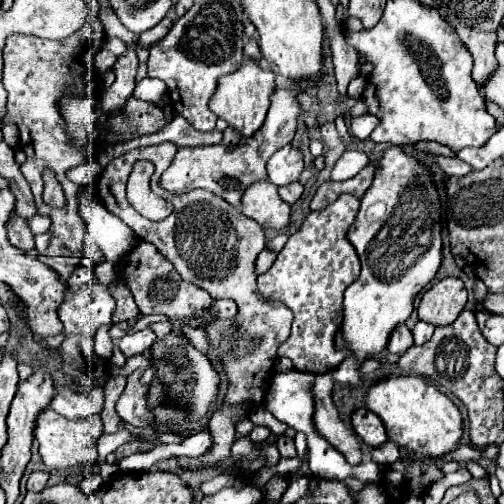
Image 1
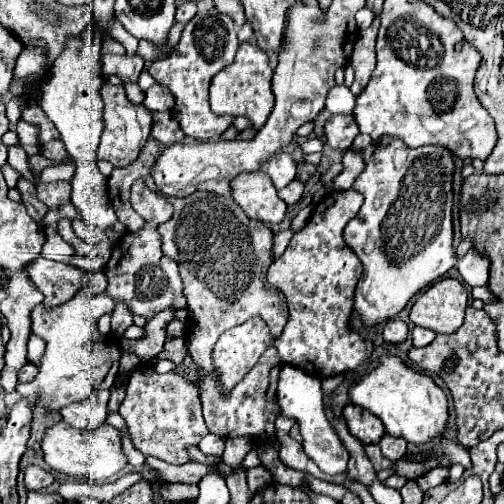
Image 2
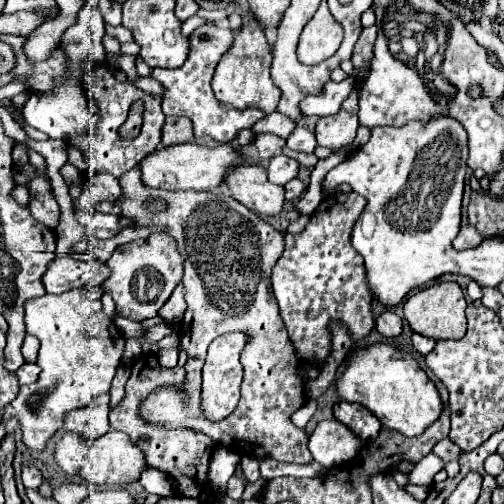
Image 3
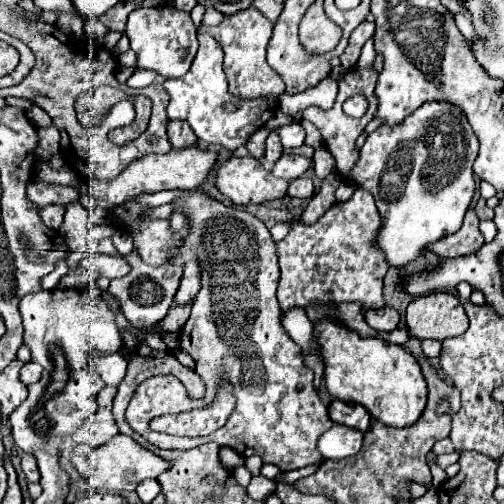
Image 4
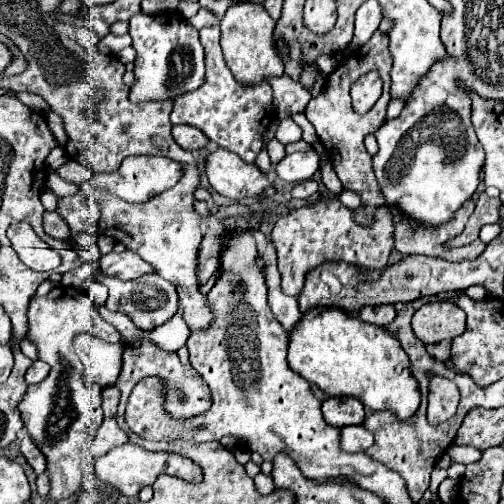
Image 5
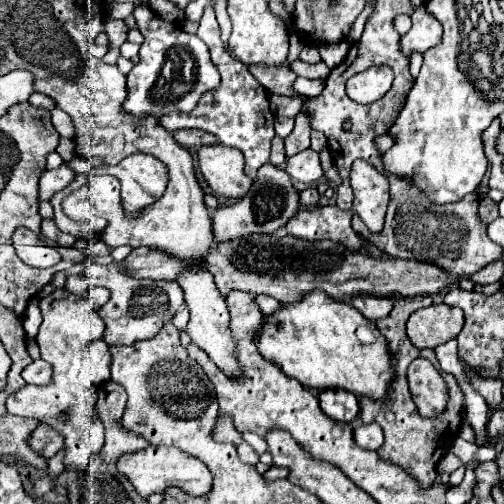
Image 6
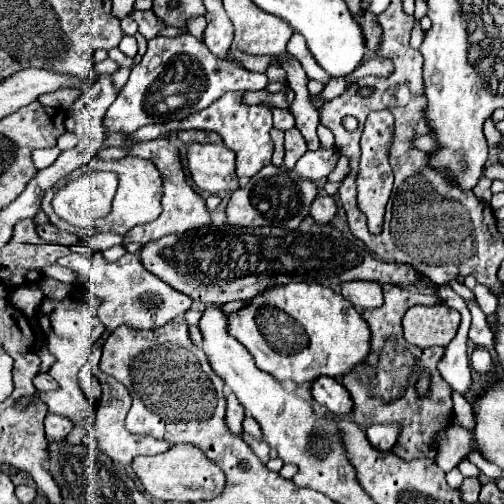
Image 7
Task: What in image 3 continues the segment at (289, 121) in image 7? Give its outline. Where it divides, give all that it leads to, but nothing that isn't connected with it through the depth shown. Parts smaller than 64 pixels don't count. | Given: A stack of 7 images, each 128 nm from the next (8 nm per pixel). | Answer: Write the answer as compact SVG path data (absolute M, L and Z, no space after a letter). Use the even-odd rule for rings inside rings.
M296 126L294 132L286 138L286 146L292 148L292 150L310 154L310 152L314 152L314 148L316 148L316 138L314 138L314 134L312 134L310 130Z

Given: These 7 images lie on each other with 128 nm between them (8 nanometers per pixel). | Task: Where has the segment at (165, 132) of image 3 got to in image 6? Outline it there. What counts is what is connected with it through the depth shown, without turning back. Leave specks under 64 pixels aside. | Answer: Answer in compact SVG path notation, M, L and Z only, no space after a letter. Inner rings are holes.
M176 130L176 132L172 132L172 136L180 146L184 146L188 150L194 150L204 144L218 144L216 136L210 132L204 132L204 130Z

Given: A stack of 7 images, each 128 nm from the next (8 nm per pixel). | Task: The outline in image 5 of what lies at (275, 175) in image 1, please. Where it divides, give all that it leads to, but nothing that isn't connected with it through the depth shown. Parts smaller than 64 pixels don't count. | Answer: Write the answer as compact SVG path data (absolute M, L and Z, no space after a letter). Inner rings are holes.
M308 150L284 156L284 160L276 166L276 174L286 182L298 184L312 178L318 168L320 168L320 156L314 150Z

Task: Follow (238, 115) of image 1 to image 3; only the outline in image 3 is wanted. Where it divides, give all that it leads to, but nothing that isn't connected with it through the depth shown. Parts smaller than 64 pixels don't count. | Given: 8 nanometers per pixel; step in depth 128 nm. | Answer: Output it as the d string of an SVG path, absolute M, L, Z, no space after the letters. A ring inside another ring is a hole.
M252 16L246 24L240 26L240 30L234 34L232 48L224 54L224 58L216 66L216 74L212 80L214 94L220 102L232 104L234 108L260 108L266 114L272 114L280 100L280 88L270 78L270 46L266 42L264 30L258 24L258 20Z

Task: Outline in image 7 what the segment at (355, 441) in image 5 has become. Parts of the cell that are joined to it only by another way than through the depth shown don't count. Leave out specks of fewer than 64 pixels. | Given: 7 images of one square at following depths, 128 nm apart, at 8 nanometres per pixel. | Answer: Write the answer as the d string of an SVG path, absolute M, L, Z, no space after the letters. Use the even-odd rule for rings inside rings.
M372 424L366 428L366 436L374 448L392 450L400 436L400 424Z

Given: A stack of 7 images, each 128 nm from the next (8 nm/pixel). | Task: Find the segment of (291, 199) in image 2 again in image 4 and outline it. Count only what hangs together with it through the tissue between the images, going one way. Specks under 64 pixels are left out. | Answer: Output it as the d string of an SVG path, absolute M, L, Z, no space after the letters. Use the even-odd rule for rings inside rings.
M296 178L288 186L288 196L290 198L308 200L308 198L312 198L312 194L314 194L314 182L310 178Z

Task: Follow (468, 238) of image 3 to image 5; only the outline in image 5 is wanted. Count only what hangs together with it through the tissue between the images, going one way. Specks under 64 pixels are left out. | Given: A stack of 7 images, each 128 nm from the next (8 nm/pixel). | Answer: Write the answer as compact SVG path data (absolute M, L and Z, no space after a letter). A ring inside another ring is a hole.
M466 200L464 206L454 214L454 218L448 220L448 222L444 222L444 224L438 226L438 228L418 226L418 224L410 222L398 208L392 208L392 206L390 206L390 212L392 212L392 220L394 220L394 248L396 248L400 254L404 254L404 256L424 254L424 256L444 258L444 260L448 260L448 262L460 262L460 260L476 260L476 258L484 252L484 248L486 248L486 244L484 244L480 238L474 240L474 242L470 242L470 244L466 244L466 246L458 246L458 248L446 246L446 242L450 242L452 238L456 238L456 236L464 230L468 218L470 218L472 212L474 212L474 200Z

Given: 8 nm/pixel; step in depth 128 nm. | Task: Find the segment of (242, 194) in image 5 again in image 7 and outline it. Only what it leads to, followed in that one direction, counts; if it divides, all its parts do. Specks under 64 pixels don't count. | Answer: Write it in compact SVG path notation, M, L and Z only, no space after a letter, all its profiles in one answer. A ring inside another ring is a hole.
M190 144L186 160L198 188L210 194L238 188L238 176L234 172L236 156L224 144Z

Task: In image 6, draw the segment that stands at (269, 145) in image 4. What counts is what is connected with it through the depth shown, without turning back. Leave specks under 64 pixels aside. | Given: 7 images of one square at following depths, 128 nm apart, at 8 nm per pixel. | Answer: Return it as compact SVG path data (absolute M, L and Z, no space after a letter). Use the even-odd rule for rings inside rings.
M274 136L272 140L272 154L270 154L270 162L274 166L282 166L286 162L286 154L284 154L284 140L280 136Z

